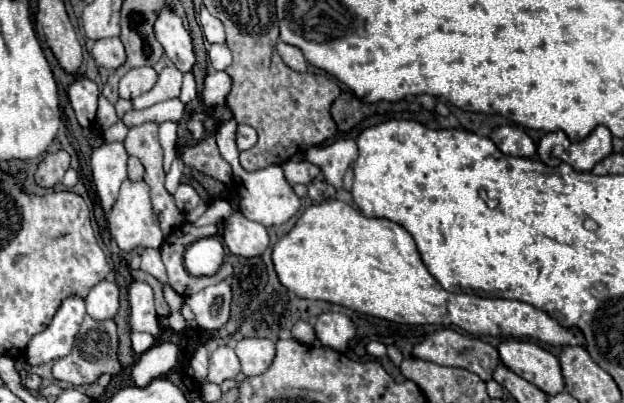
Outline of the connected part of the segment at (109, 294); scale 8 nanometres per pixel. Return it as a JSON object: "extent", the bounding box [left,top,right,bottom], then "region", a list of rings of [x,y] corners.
{"extent":[86,281,120,321],"region":[[[110,281],[98,283],[86,297],[86,313],[96,321],[114,319],[120,307],[118,285]]]}

